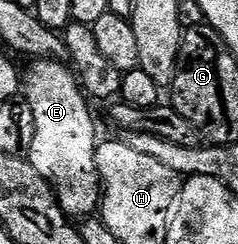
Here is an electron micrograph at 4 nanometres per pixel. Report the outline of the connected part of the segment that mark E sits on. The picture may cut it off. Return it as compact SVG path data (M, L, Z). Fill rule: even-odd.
M36 57L32 66L25 70L21 78L21 90L27 99L29 108L33 108L33 144L29 161L33 168L44 180L49 183L51 189L59 195L61 208L72 220L83 220L94 215L101 206L101 183L99 181L99 169L95 163L95 118L91 115L89 99L78 77L73 73L70 65L62 61L55 61L52 57Z

